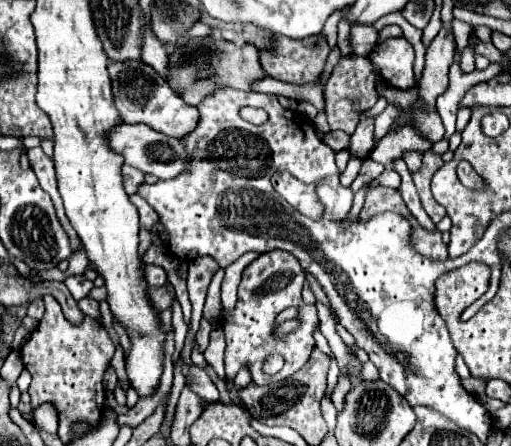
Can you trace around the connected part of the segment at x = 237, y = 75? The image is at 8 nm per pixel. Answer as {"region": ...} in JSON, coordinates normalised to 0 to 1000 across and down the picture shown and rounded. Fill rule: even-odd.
{"region":[[[405,83],[405,87],[386,87],[370,92],[366,101],[342,110],[342,119],[331,123],[331,155],[335,173],[331,186],[342,191],[342,204],[354,204],[354,217],[362,231],[374,238],[386,238],[405,213],[421,209],[425,200],[472,200],[487,204],[491,182],[503,182],[507,173],[519,173],[515,155],[507,155],[507,114],[491,110],[491,101],[456,101],[432,83]],[[389,155],[421,155],[421,173],[409,182],[382,182],[382,164]]]}

